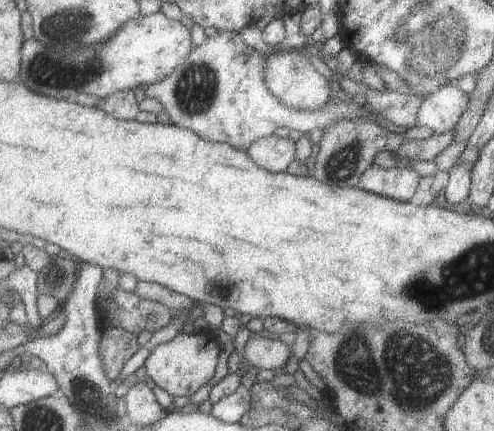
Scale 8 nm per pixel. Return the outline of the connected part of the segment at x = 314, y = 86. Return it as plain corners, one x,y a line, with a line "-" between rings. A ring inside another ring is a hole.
301,48
285,49
266,56
264,81
268,91
278,97
284,105
296,107
302,111
316,111
328,103
330,99
330,83
308,61
310,55

